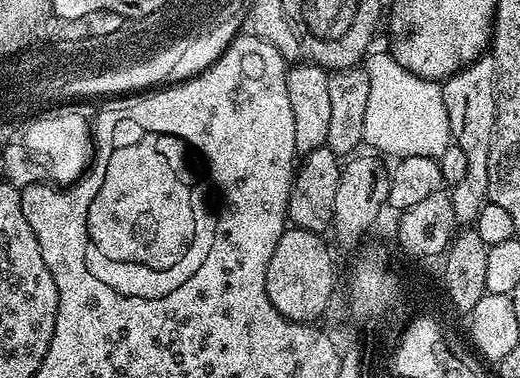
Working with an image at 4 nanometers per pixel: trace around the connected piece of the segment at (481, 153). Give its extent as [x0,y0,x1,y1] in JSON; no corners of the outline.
[441,55,497,226]

